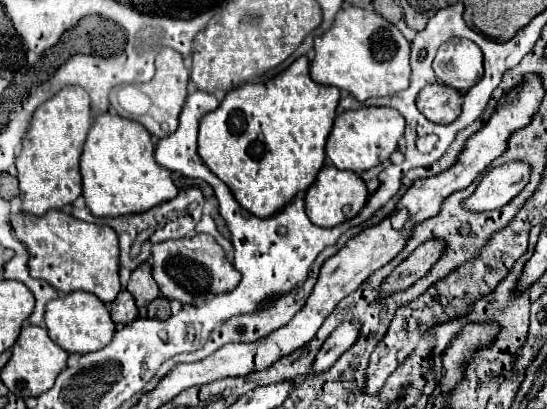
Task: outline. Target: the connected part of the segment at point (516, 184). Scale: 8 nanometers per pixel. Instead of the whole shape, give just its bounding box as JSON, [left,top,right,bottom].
[463,161,531,211]

